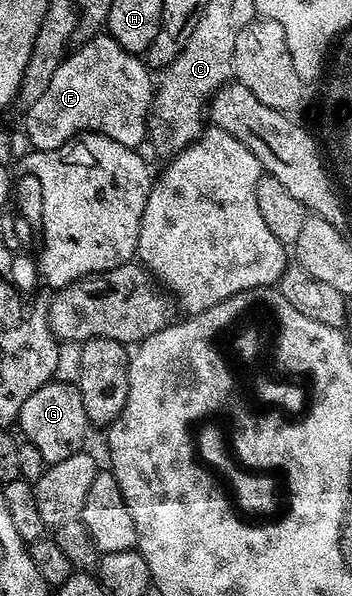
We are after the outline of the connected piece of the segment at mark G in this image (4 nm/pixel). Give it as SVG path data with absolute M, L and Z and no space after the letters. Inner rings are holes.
M51 380L36 388L36 392L24 400L24 408L20 408L16 426L22 429L21 437L33 444L47 464L68 460L68 456L79 453L85 447L82 445L86 442L88 423L84 400L80 400L77 385Z

